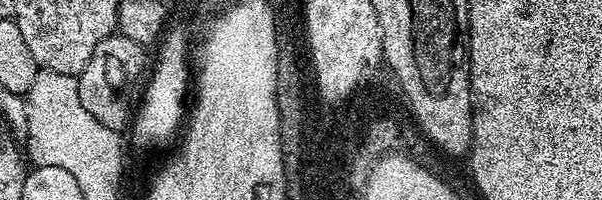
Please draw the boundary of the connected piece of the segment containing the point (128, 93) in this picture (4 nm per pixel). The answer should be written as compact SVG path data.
M113 32L109 38L102 40L102 44L98 44L98 48L94 48L90 60L86 60L86 68L82 68L76 80L78 100L82 100L82 108L86 108L86 112L98 120L98 124L106 124L106 128L117 132L129 125L138 91L146 78L144 54L145 47L134 44L134 40L125 34Z

